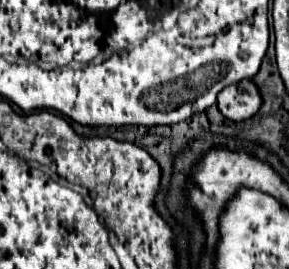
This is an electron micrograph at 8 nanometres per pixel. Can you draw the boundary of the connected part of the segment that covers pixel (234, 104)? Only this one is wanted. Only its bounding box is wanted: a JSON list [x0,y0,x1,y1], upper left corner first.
[217,80,261,122]

